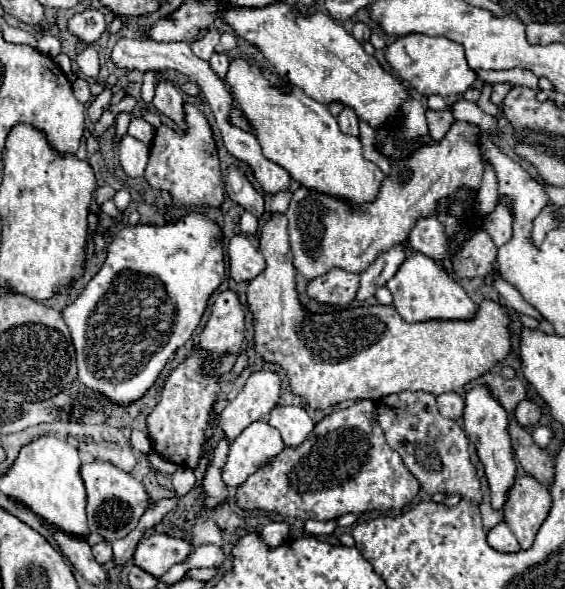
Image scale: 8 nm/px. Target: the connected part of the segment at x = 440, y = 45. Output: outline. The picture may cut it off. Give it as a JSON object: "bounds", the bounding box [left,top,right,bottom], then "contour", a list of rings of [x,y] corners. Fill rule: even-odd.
{"bounds":[385,34,477,98],"contour":[[[425,34],[401,36],[393,44],[387,46],[385,58],[387,58],[387,64],[399,74],[399,78],[425,98],[433,94],[439,94],[443,98],[459,96],[467,88],[471,88],[471,84],[477,80],[475,72],[467,66],[463,48],[443,36],[437,36],[437,38],[431,38]]]}

